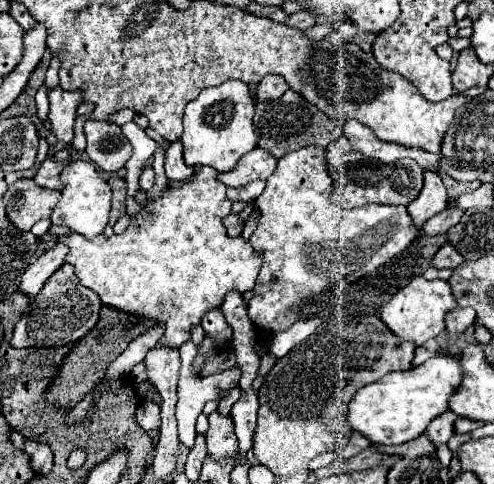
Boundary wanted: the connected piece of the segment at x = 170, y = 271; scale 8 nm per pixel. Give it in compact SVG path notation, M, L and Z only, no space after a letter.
M203 165L197 169L189 183L179 187L167 187L161 197L149 199L147 191L139 189L135 201L141 203L139 213L131 215L129 227L121 235L105 237L103 233L95 239L83 239L77 233L55 237L57 245L67 245L67 263L75 267L75 275L83 287L93 289L103 305L117 307L127 313L141 313L145 317L155 317L165 329L159 339L165 347L179 349L191 339L191 329L201 323L207 311L219 309L229 291L253 291L257 271L261 267L261 255L251 247L247 239L229 237L223 227L223 219L230 214L231 201L225 197L225 185L217 179L217 171Z

